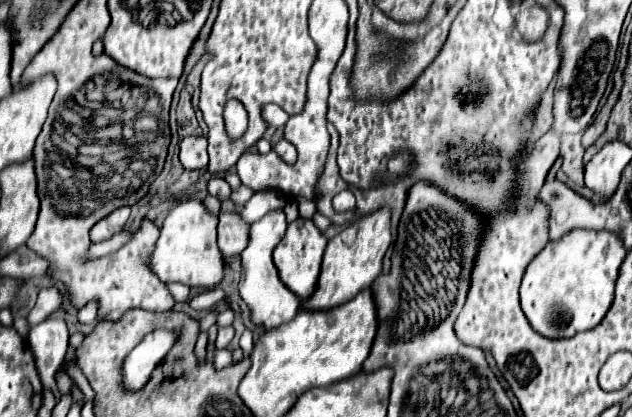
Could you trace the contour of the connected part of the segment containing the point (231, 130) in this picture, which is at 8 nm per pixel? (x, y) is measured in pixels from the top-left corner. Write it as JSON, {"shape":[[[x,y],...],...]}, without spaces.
{"shape":[[[228,101],[224,109],[226,133],[232,140],[240,138],[248,126],[248,114],[239,101]]]}

